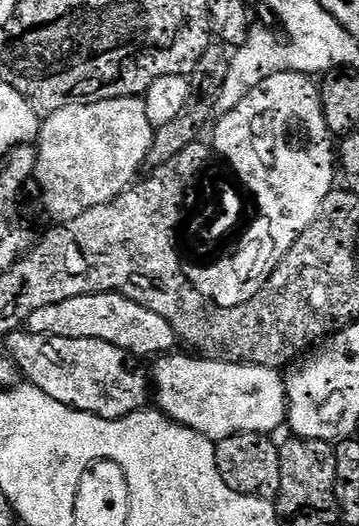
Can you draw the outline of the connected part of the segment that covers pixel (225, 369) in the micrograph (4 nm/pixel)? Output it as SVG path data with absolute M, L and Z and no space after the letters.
M169 353L155 360L154 399L160 402L159 410L168 418L213 441L231 435L271 436L272 431L285 426L288 394L284 388L285 376L277 368L176 354Z

